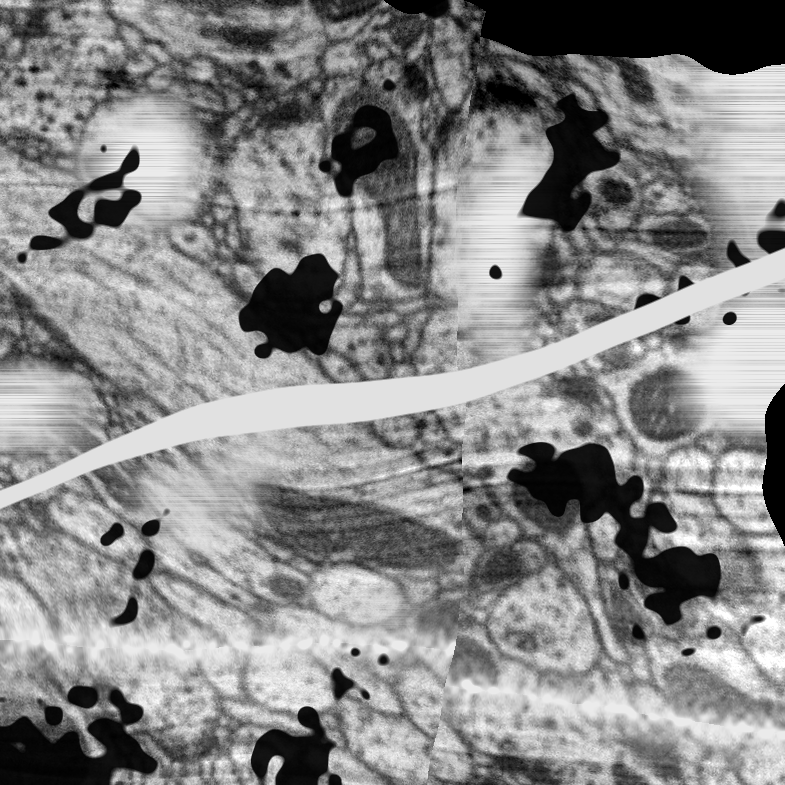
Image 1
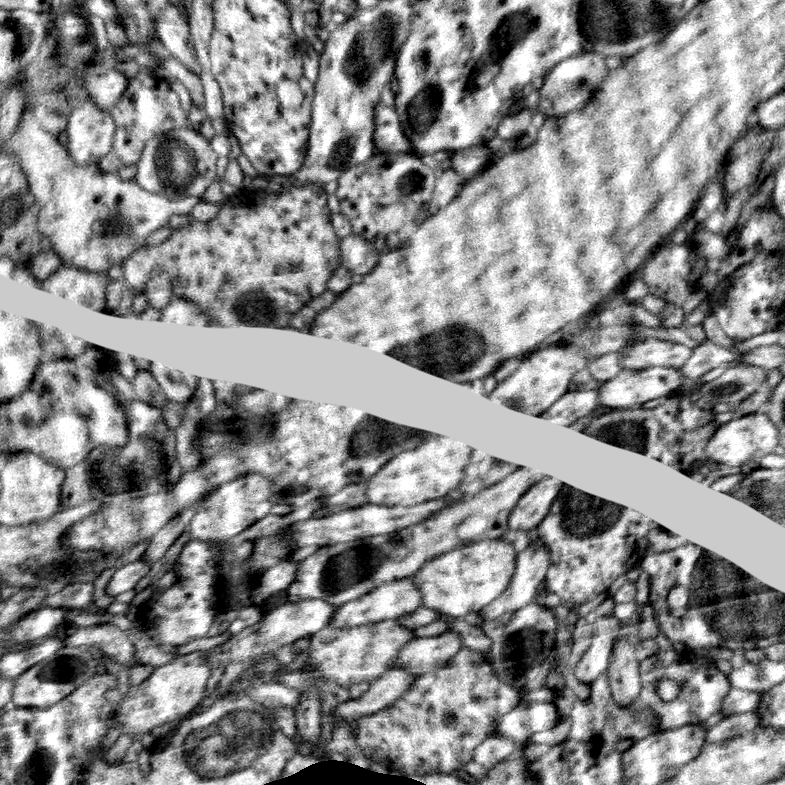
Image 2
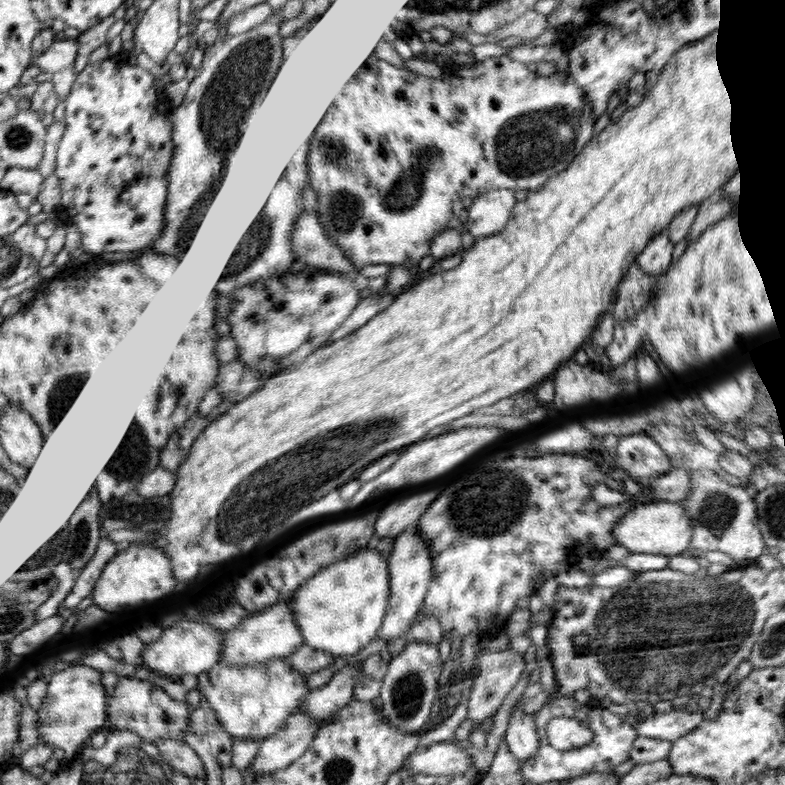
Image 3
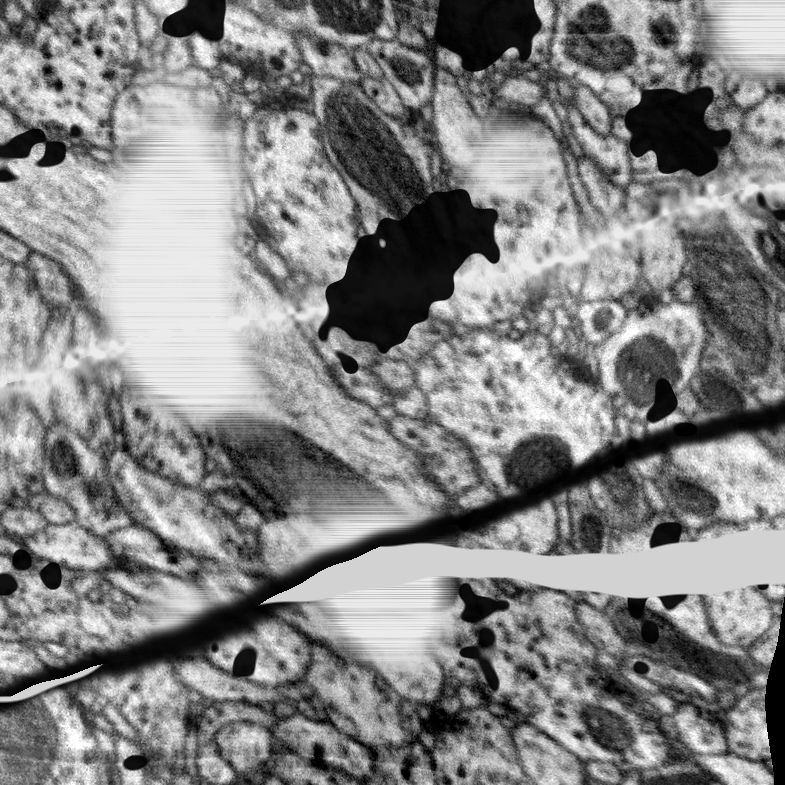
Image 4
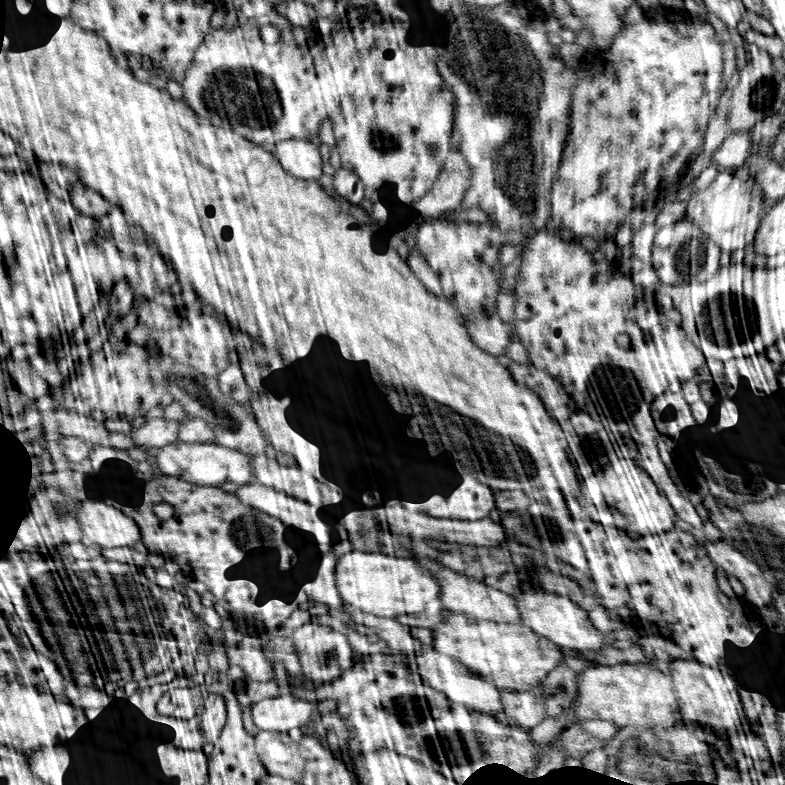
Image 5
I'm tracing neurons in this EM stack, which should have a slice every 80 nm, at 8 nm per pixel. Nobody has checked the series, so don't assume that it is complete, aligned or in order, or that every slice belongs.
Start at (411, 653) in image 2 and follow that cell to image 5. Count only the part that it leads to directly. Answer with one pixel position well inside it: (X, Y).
(395, 633)

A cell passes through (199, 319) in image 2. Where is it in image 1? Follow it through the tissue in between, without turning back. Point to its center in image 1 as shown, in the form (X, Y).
(605, 522)

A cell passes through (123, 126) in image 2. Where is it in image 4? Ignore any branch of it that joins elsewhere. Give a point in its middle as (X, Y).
(611, 274)

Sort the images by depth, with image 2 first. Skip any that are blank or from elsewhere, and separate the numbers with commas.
2, 3, 5, 1, 4

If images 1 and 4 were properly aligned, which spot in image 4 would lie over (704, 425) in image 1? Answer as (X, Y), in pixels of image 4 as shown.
(684, 385)

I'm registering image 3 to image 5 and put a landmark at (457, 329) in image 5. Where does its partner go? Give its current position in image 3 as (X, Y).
(293, 376)

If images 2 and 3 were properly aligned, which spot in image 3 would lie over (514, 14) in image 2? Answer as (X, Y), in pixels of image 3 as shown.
(429, 136)

